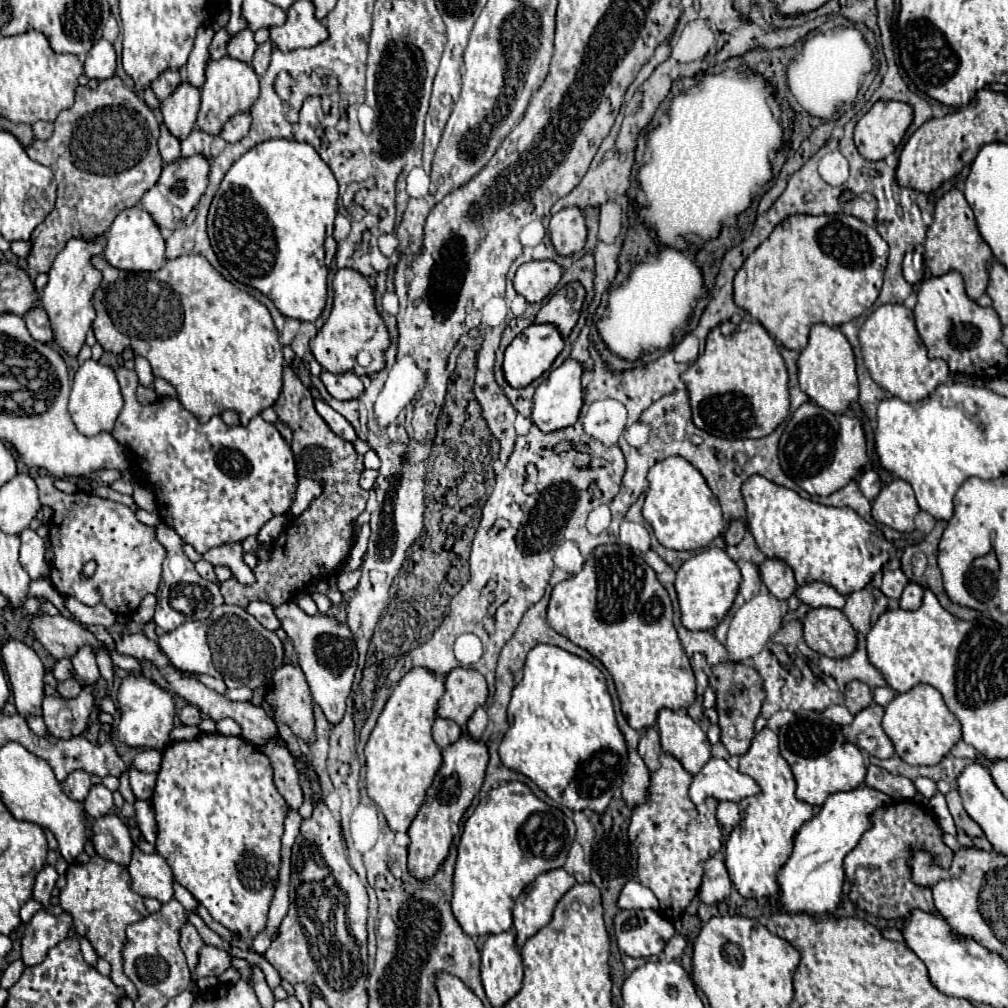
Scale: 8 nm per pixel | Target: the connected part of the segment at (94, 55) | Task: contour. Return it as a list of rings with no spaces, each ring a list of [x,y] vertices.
[[[102,38],[102,40],[98,40],[98,42],[92,46],[92,50],[86,54],[84,74],[86,74],[88,78],[106,80],[106,78],[112,78],[114,72],[116,72],[116,52],[114,52],[112,44]]]

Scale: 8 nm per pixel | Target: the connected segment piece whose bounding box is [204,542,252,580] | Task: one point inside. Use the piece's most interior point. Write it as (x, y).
(230, 555)

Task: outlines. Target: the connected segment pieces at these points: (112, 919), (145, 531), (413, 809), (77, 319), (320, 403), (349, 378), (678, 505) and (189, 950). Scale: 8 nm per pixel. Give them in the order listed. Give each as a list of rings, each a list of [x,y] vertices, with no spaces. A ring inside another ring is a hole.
[[[94,856],[88,864],[70,864],[66,880],[66,888],[60,890],[60,906],[72,914],[76,932],[92,942],[100,958],[110,962],[110,978],[114,980],[114,984],[122,986],[130,1000],[136,1000],[138,990],[122,968],[122,948],[126,940],[126,926],[144,920],[148,916],[148,910],[144,908],[144,898],[130,888],[128,870],[102,856]]]
[[[36,476],[34,482],[38,490],[44,490],[44,504],[54,510],[48,534],[54,550],[54,564],[50,572],[54,588],[62,596],[74,596],[86,606],[102,602],[116,614],[132,616],[146,594],[156,594],[162,576],[166,550],[156,540],[154,526],[142,524],[128,506],[94,494],[76,492],[48,496],[46,490],[56,490],[52,486],[52,476]],[[88,560],[96,560],[98,564],[92,578],[82,576],[82,568]]]
[[[412,668],[394,686],[366,744],[366,788],[394,832],[408,832],[426,790],[442,766],[442,750],[432,740],[432,724],[442,694],[444,680],[438,674],[428,668]]]
[[[96,236],[90,240],[72,238],[52,262],[52,268],[48,272],[48,284],[42,290],[42,306],[46,308],[50,322],[54,324],[54,342],[72,356],[80,352],[86,332],[92,328],[92,322],[96,316],[92,298],[100,286],[102,272],[96,270],[90,260],[102,254],[104,246],[106,246],[106,236]]]
[[[316,400],[316,410],[318,410],[318,414],[326,420],[326,424],[330,426],[330,430],[336,434],[336,436],[340,436],[340,438],[344,438],[344,440],[350,440],[350,442],[354,442],[358,436],[356,436],[356,430],[352,428],[352,424],[342,416],[342,414],[338,414],[332,406],[328,406],[324,400]]]
[[[324,370],[320,378],[322,378],[324,386],[328,388],[328,392],[336,400],[354,400],[354,398],[358,398],[364,392],[362,380],[356,374],[352,374],[352,372],[346,372],[342,376],[336,376],[336,374]]]
[[[670,456],[648,472],[650,490],[646,492],[646,502],[642,514],[646,522],[654,528],[658,542],[670,550],[698,550],[708,546],[724,530],[722,510],[718,498],[708,488],[700,470],[696,470],[682,456]]]
[[[186,924],[186,926],[182,928],[180,944],[182,944],[182,950],[184,950],[184,954],[186,954],[190,972],[194,972],[196,966],[198,966],[198,954],[200,954],[200,948],[204,946],[204,942],[202,942],[200,934],[196,932],[196,928],[194,928],[192,924]]]

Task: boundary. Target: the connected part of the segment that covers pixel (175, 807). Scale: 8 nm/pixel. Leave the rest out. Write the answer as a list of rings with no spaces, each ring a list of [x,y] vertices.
[[[200,732],[194,740],[170,742],[164,748],[162,768],[152,794],[152,808],[158,824],[156,852],[174,868],[176,882],[190,890],[216,922],[244,940],[252,940],[264,930],[280,868],[280,838],[288,808],[286,800],[274,788],[272,776],[270,758],[248,740],[224,736],[220,732]]]

